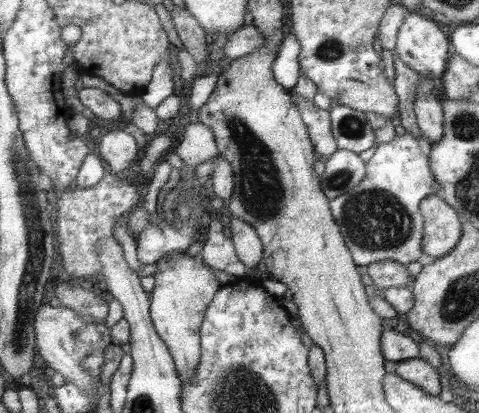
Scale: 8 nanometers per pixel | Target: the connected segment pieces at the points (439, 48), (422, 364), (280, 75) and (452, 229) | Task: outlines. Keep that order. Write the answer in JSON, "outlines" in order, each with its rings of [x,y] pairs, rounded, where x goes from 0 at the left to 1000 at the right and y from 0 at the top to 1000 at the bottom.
{"outlines":[[[[871,29],[846,48],[833,77],[829,131],[833,145],[862,169],[900,194],[925,189],[925,174],[933,174],[933,145],[942,145],[937,121],[942,102],[912,53],[900,53]]],[[[862,867],[829,881],[829,906],[904,959],[916,959],[925,949],[916,896],[883,867]]],[[[599,82],[578,131],[578,145],[566,160],[578,203],[587,203],[595,218],[612,218],[624,199],[624,131],[628,107],[612,82]]],[[[896,475],[879,494],[879,513],[887,528],[887,576],[883,576],[883,615],[904,625],[908,634],[946,615],[967,576],[967,533],[946,508],[929,479]]]]}

